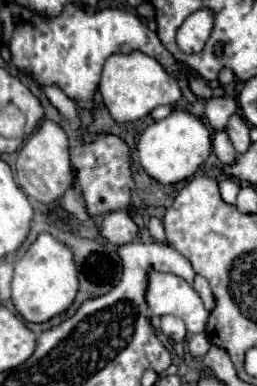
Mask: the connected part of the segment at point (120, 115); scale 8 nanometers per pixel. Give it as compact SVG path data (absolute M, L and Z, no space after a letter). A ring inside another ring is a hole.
M142 52L132 54L112 54L102 72L102 80L98 86L102 100L116 122L136 122L146 118L154 108L164 104L176 104L182 98L182 90L178 82L168 76L168 72L150 56Z

